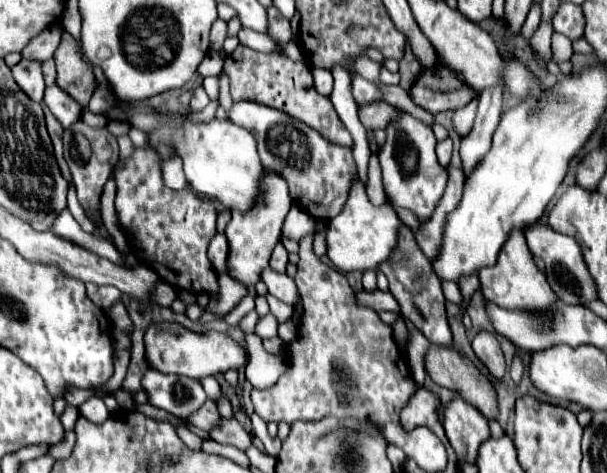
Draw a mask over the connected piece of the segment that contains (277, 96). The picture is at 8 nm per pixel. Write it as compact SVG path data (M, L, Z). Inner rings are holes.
M238 45L234 53L230 53L224 61L222 73L230 79L230 95L232 101L254 101L278 111L284 111L312 129L320 131L328 141L340 143L346 147L352 147L352 137L344 123L340 123L340 117L336 115L336 109L332 107L330 99L320 95L314 89L312 73L306 63L294 63L288 59L282 51L272 51L272 53L260 53L252 51L246 45Z

